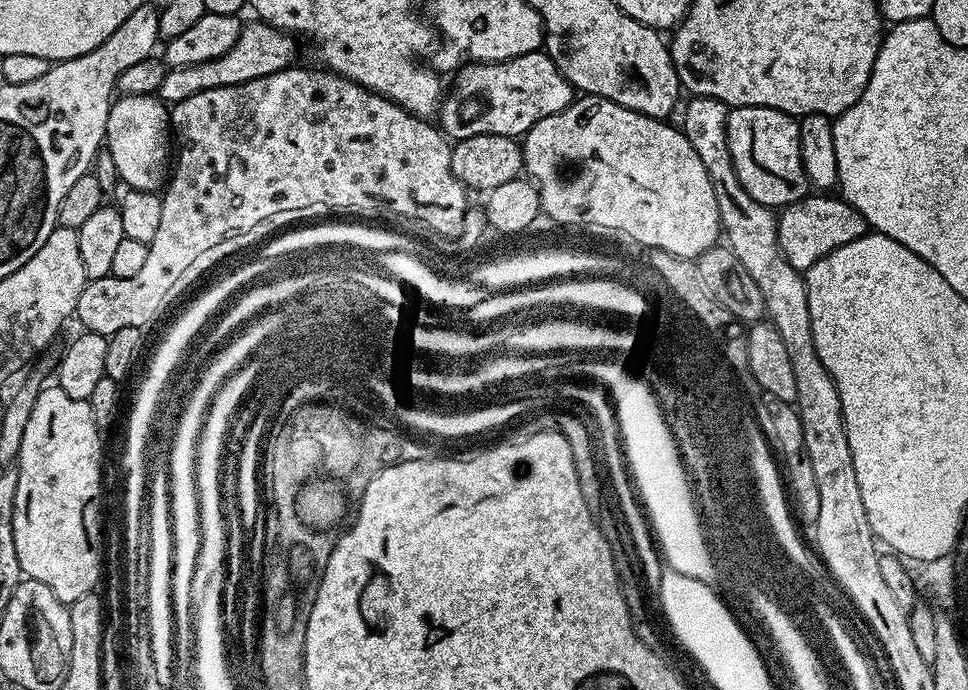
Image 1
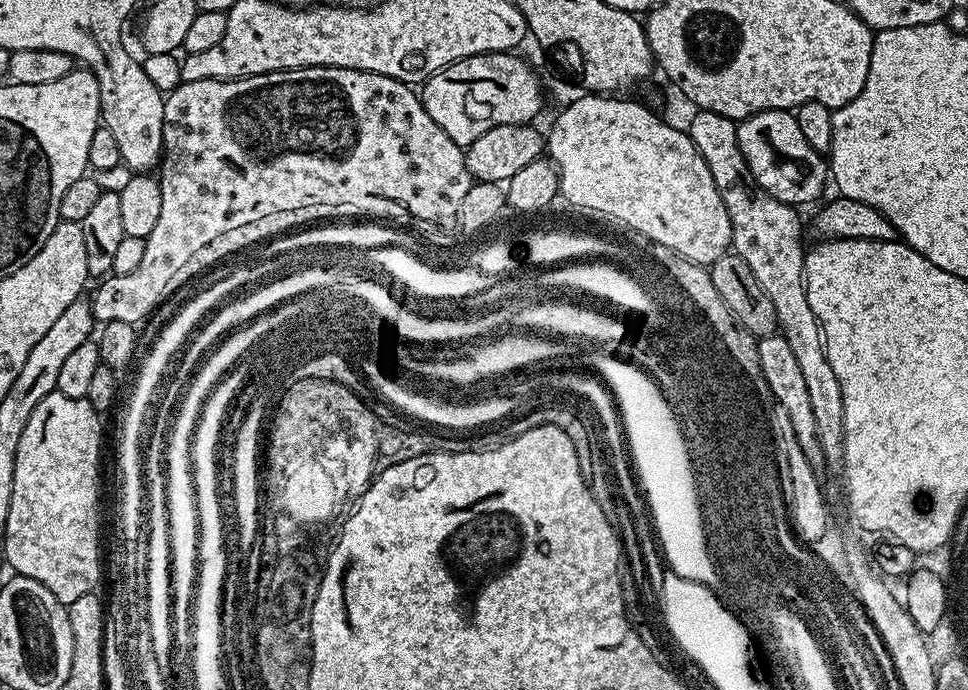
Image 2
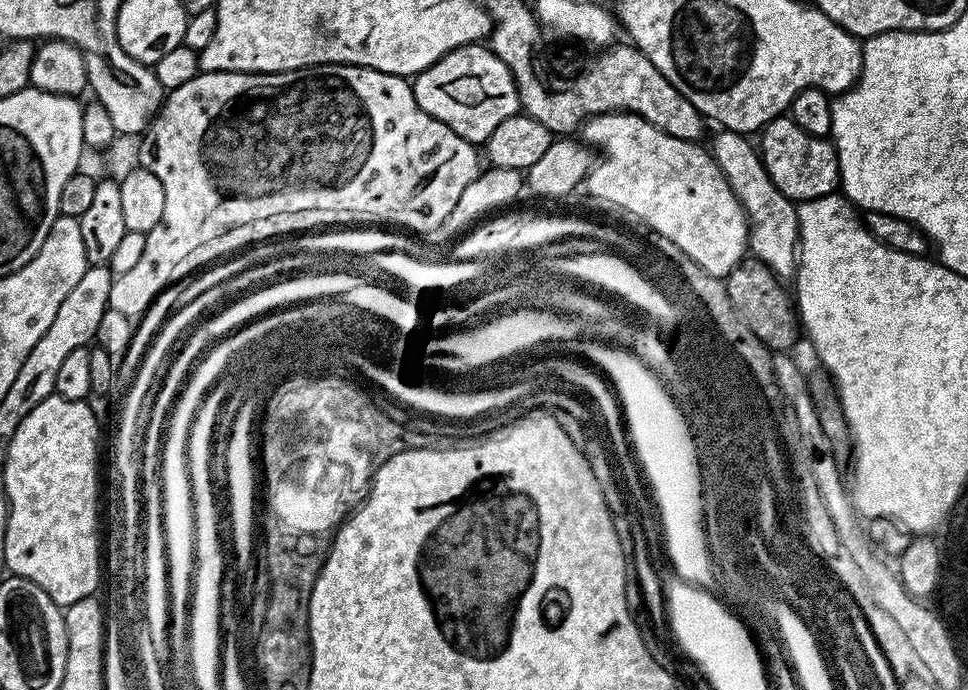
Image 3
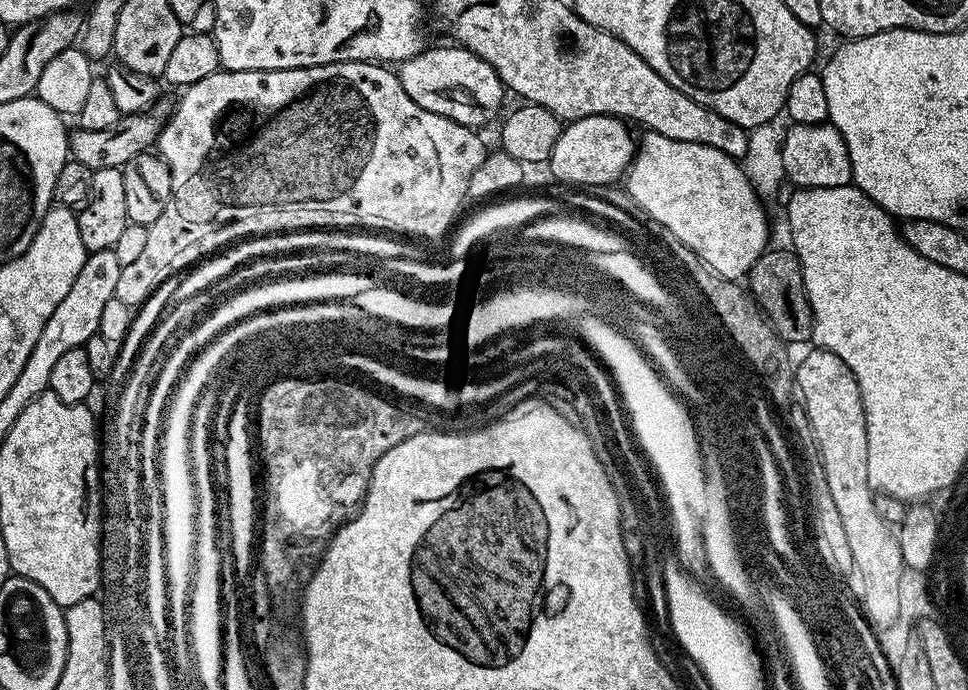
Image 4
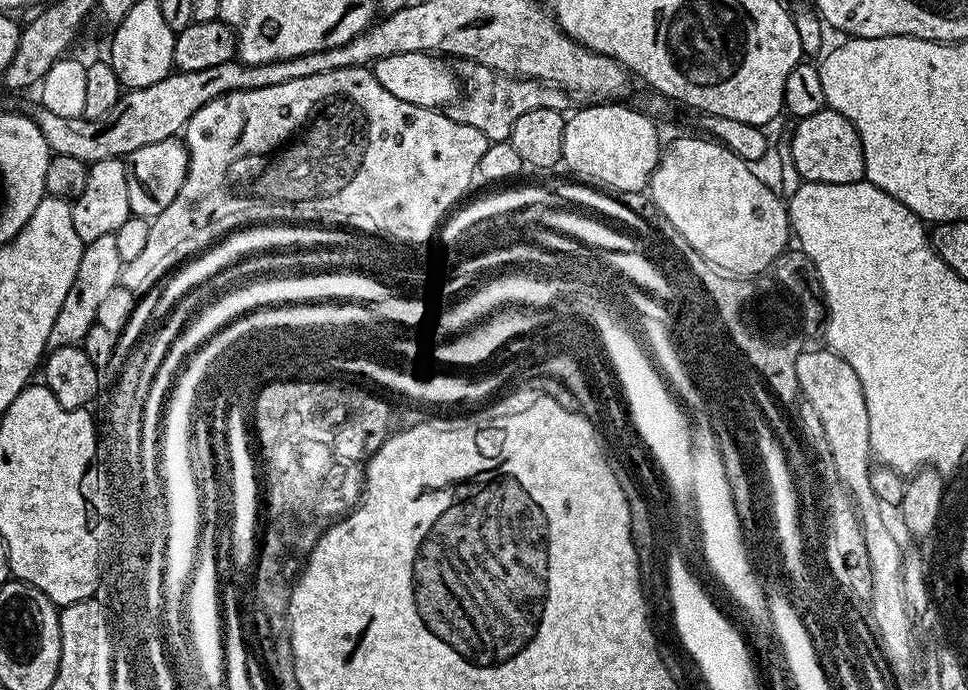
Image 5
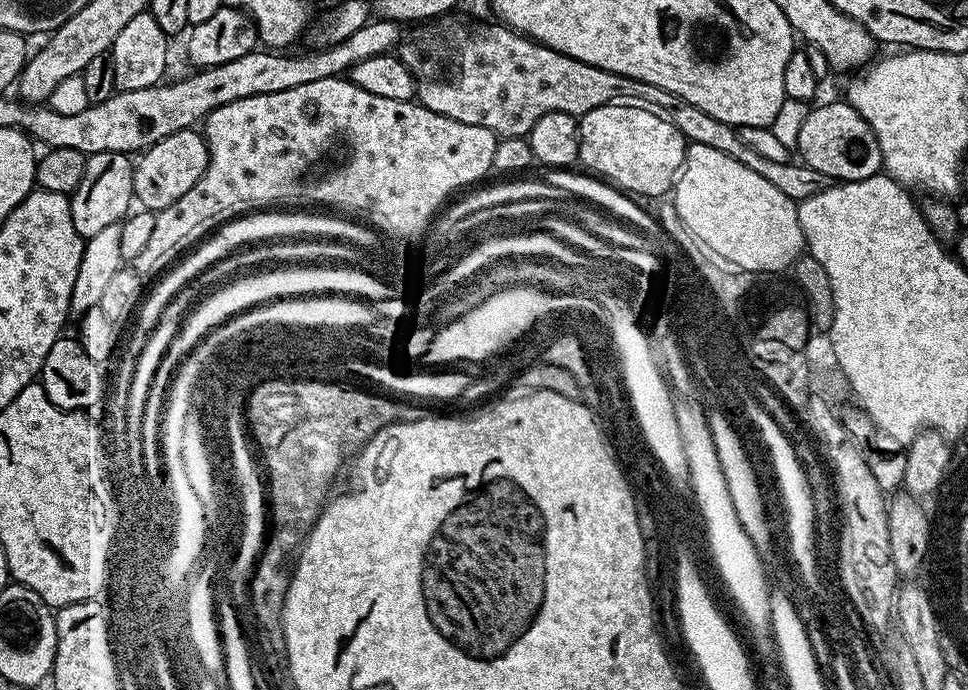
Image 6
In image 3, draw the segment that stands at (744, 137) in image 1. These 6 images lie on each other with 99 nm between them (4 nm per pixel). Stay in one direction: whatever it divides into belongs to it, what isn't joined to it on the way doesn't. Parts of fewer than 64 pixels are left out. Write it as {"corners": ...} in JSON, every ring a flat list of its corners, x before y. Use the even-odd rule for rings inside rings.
{"corners":[[791,115,776,116,758,136,758,151,774,186,793,202,831,196,840,188,840,167,831,139,802,130]]}

